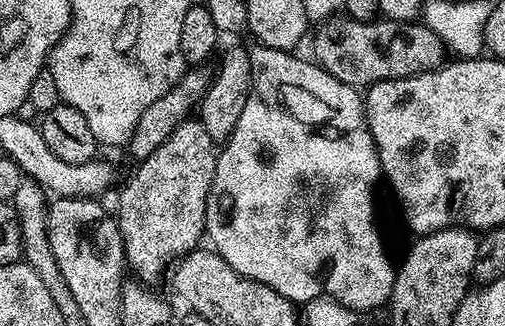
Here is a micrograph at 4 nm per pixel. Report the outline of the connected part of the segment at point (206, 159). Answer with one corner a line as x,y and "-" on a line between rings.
186,119
181,121
173,131
170,137
162,143
161,146
155,148
155,151
148,155
145,161
140,162
136,167
137,170
129,177
129,182
121,189
121,194
117,197
117,209
115,208
115,216
117,226
121,232
121,238
125,244
125,263
130,270
133,269
138,273
136,275
142,282
155,283
161,277
161,272
168,270
170,266
181,260
185,254
190,253
192,249
198,248
202,244
203,238
206,236
205,216
207,215
207,195
211,191
211,183
215,175
215,167
217,166
217,154
219,152
218,142
211,139
211,135
207,135
207,127
203,127
200,119

